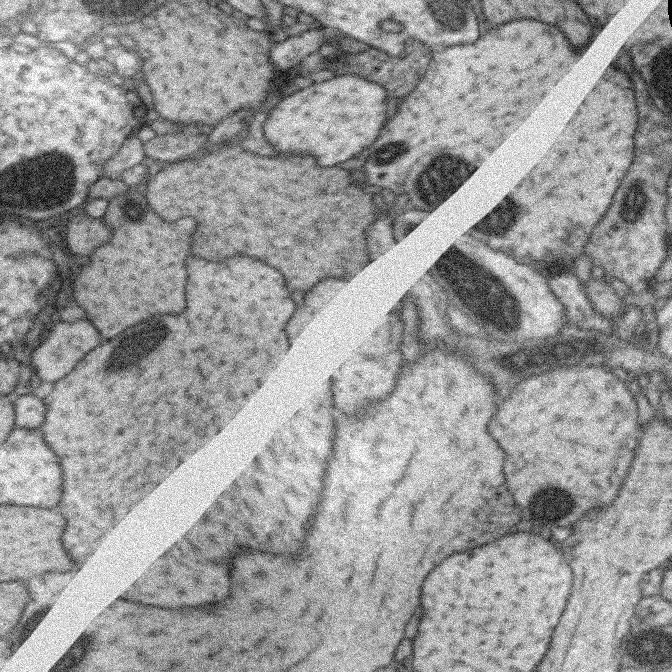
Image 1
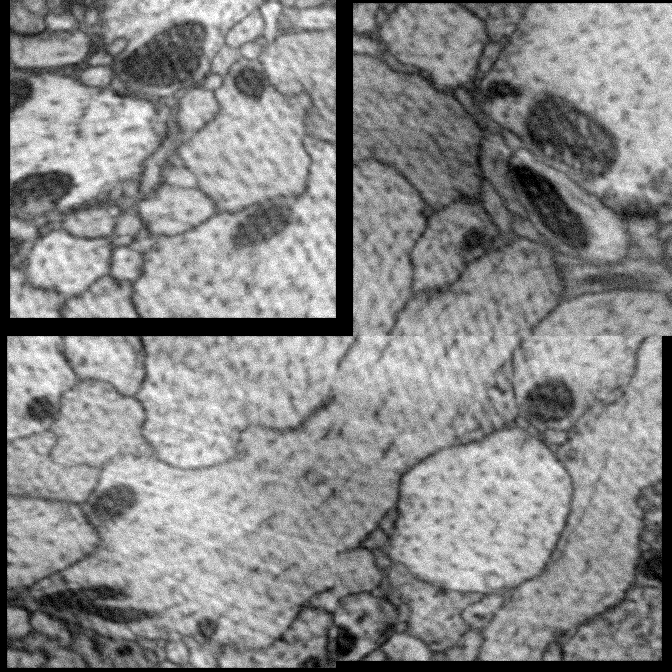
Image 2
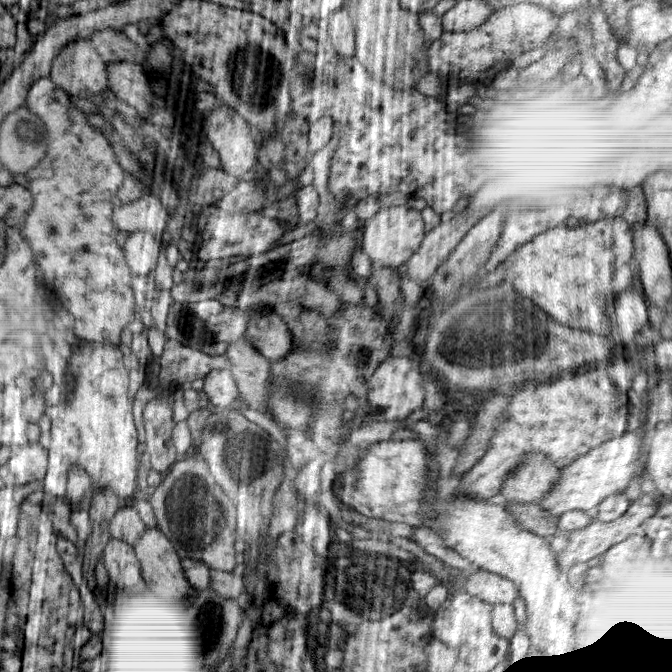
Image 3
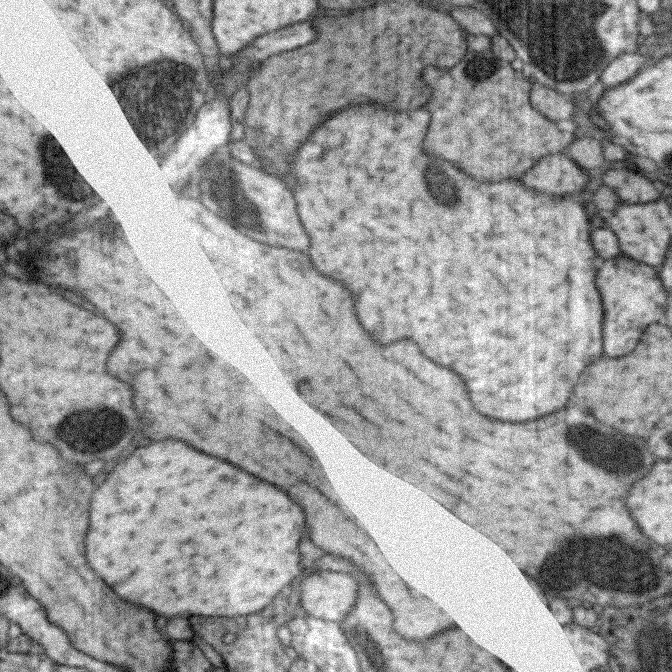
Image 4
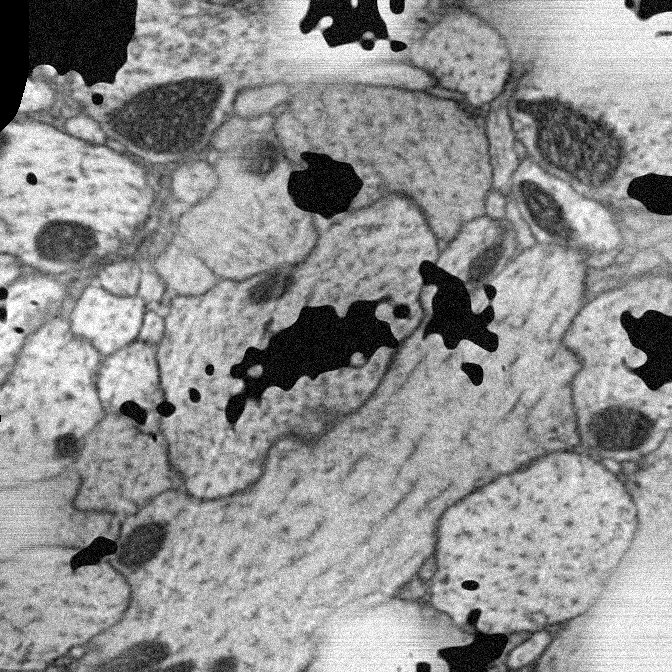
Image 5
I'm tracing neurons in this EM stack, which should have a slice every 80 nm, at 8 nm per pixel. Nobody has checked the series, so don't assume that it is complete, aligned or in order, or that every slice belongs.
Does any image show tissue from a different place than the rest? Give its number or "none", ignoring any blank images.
3

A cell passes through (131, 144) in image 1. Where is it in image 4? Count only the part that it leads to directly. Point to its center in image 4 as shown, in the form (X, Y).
(473, 21)

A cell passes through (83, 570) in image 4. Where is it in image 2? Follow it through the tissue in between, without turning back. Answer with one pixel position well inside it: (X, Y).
(613, 448)

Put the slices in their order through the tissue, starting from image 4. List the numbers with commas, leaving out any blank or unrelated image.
4, 5, 2, 1

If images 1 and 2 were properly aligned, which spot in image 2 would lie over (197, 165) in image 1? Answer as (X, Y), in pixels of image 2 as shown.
(316, 43)

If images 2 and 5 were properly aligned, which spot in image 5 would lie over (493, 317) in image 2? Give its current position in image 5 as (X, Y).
(512, 336)

